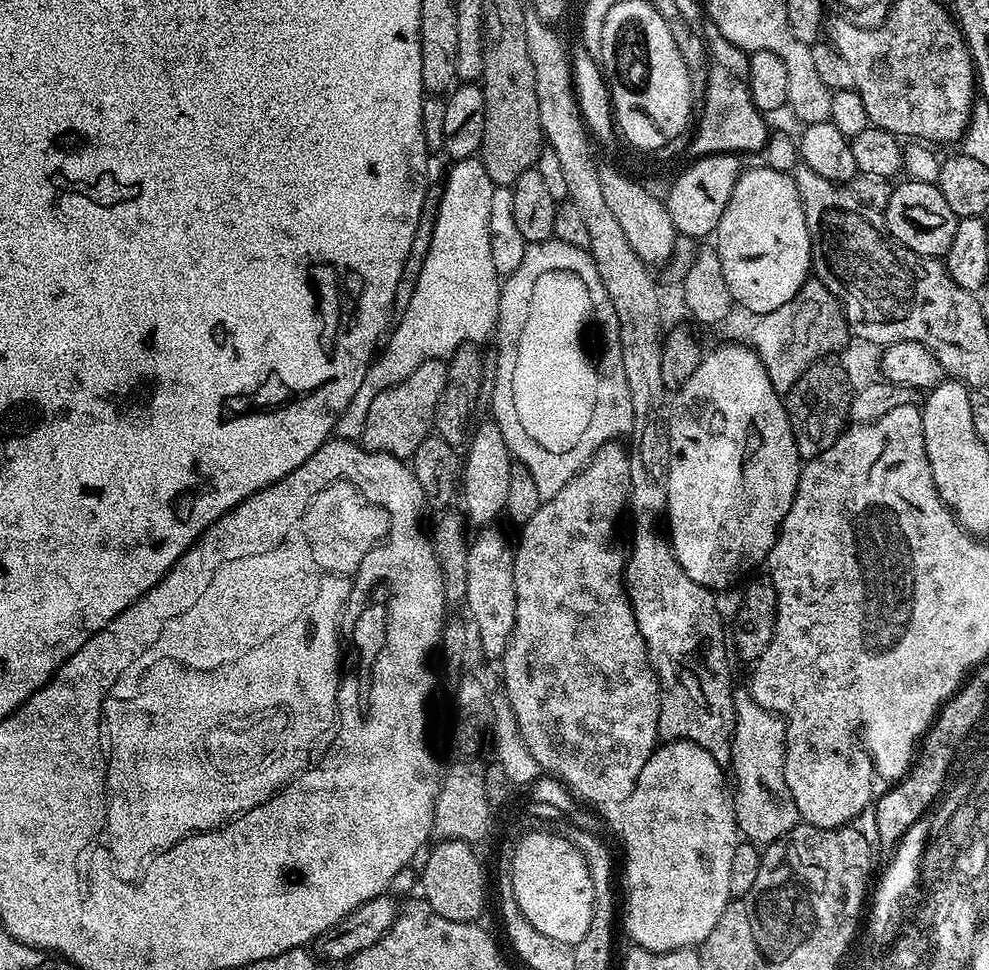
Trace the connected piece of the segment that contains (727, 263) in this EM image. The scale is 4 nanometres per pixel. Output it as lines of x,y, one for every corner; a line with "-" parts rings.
767,166
759,167
760,168
745,167
743,171
741,171
738,182
734,186
734,194
730,194
730,200
726,202
726,210
722,210
722,218
718,222
714,233
714,247
718,258
722,262
722,274
726,274
726,286
730,286
730,294
732,295
733,301
735,301
739,307
741,304
748,312
771,314
774,310
778,310
778,306
790,302
790,298
794,298
798,294
800,287
804,285
805,280
809,279
812,266
812,236
809,234
808,227
806,226
806,214
804,213
804,207
800,201
798,190
796,189
795,179
787,172
779,172

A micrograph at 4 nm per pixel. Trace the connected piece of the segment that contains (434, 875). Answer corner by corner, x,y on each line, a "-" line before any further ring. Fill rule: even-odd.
445,839
433,843
431,848
423,857
423,860
425,859
424,869
420,872
420,888
424,891
421,892
423,899
428,901
434,911
442,914
442,918
450,918
454,922
479,921
480,915
484,912
484,868
480,865
479,858
476,857
476,848
466,841

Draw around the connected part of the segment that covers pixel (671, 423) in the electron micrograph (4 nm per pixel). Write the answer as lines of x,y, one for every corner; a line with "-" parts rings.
724,344
709,356
707,353
698,370
675,393
668,416
670,470
666,532
682,570
694,582
713,590
734,583
736,576
747,568
767,561
780,523
794,502
802,467
781,393
774,390
755,348
744,344

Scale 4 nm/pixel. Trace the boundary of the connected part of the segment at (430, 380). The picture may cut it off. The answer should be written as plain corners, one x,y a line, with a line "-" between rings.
427,360
410,374
410,378
382,390
382,394
370,402
366,430
362,430
359,443
370,452
385,452
407,461
433,431
438,398
442,398
442,390
446,390
447,377
448,365
444,360

